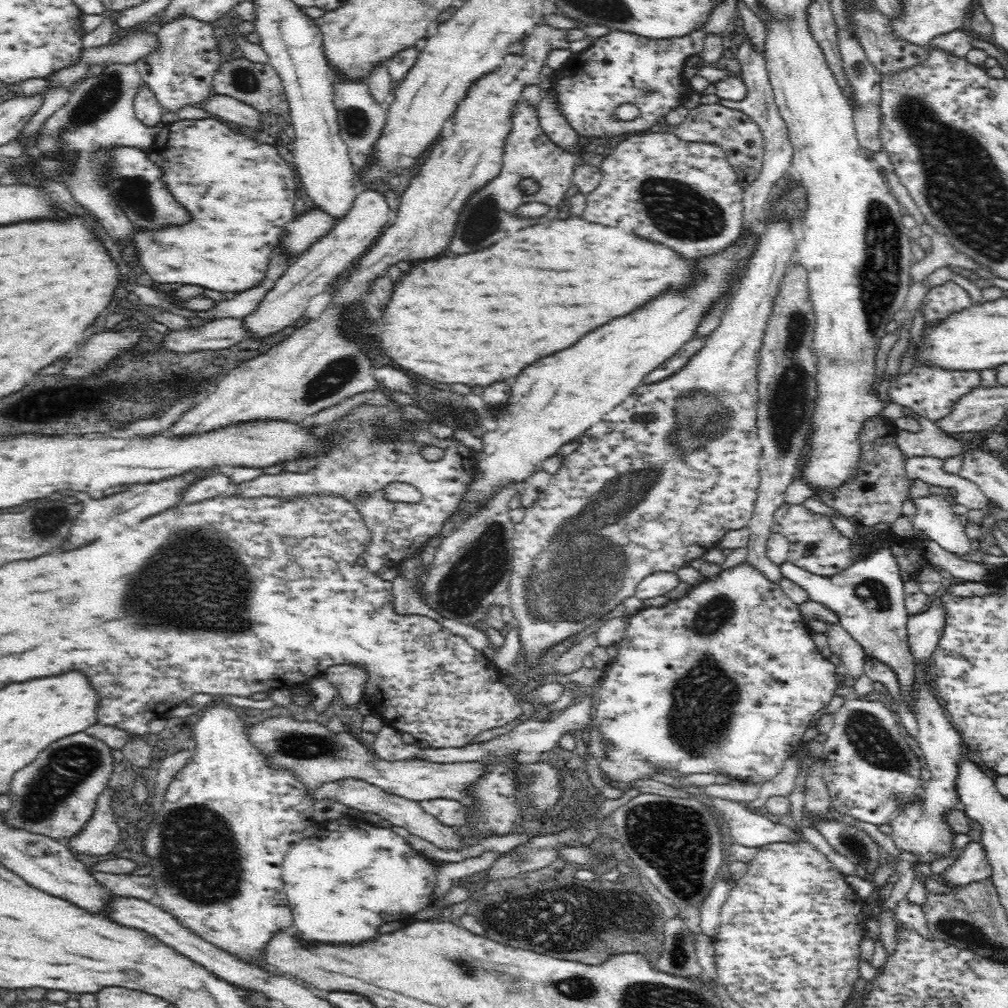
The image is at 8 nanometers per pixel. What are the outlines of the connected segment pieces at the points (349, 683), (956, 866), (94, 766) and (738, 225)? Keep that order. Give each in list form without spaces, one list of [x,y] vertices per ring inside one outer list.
[[[358,663],[333,664],[325,668],[323,673],[336,685],[343,702],[357,711],[358,702],[364,698],[366,684],[370,680],[366,667]]]
[[[971,841],[942,877],[943,884],[955,888],[968,883],[978,883],[991,878],[991,867],[980,842]]]
[[[85,731],[73,732],[46,746],[34,760],[16,770],[10,779],[9,795],[12,807],[4,814],[14,827],[45,834],[61,842],[60,838],[80,832],[96,800],[107,790],[114,772],[112,748]]]
[[[651,129],[650,132],[628,133],[622,140],[618,140],[618,144],[614,144],[614,148],[608,150],[605,157],[600,160],[600,180],[598,184],[586,194],[584,210],[581,217],[588,222],[596,224],[604,224],[604,226],[618,226],[628,230],[634,236],[640,236],[648,242],[658,242],[670,250],[674,250],[682,260],[688,258],[696,258],[698,254],[710,254],[710,250],[720,250],[727,243],[733,241],[733,238],[742,230],[743,226],[743,183],[739,180],[740,176],[734,170],[734,167],[728,162],[724,149],[715,142],[704,141],[688,141],[678,137],[671,131],[662,132],[660,129]]]

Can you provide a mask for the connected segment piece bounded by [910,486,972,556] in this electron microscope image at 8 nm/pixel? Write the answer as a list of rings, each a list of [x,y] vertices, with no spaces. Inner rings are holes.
[[[930,487],[928,496],[913,499],[918,509],[915,515],[910,516],[915,532],[937,542],[954,554],[970,554],[972,548],[969,545],[969,537],[964,525],[952,511],[953,503],[950,502],[948,492],[938,487]]]

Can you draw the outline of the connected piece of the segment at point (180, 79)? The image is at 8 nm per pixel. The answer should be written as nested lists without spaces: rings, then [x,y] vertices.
[[[182,17],[162,25],[154,35],[155,47],[133,62],[145,88],[153,94],[155,101],[164,112],[170,112],[170,117],[185,106],[201,106],[204,100],[210,96],[211,78],[217,69],[218,62],[220,62],[219,40],[215,35],[214,27],[211,23]]]

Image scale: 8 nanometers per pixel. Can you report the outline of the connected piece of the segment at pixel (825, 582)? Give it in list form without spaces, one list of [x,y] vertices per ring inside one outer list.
[[[878,549],[866,554],[831,575],[812,573],[790,561],[782,561],[778,570],[783,578],[788,578],[800,586],[808,594],[808,600],[817,602],[832,612],[837,624],[863,646],[869,658],[885,664],[893,672],[897,682],[897,696],[907,706],[907,710],[914,713],[916,664],[906,642],[905,622],[909,615],[903,608],[902,581],[896,561],[889,550]]]

